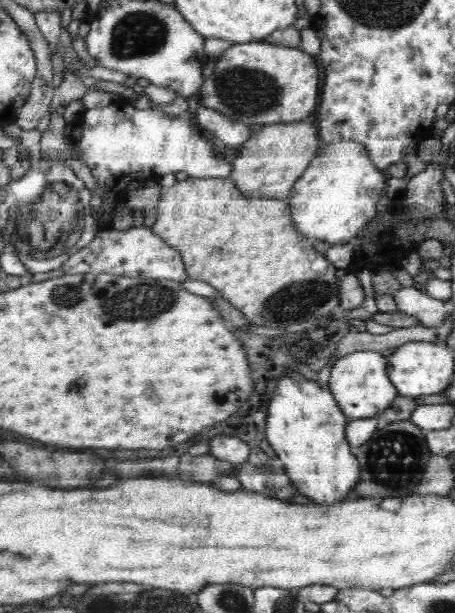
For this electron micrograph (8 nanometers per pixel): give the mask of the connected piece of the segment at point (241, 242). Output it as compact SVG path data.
M188 177L186 180L182 180L182 182L176 182L174 186L162 190L158 203L158 216L155 225L152 227L152 232L156 236L163 237L172 248L175 248L181 254L187 271L187 278L202 280L202 282L213 286L218 291L220 297L227 300L234 308L240 310L250 325L263 326L264 328L281 328L284 330L288 325L293 323L306 322L308 324L308 322L316 322L315 319L324 318L324 316L328 317L338 309L339 288L337 286L339 278L346 274L347 271L336 269L326 259L324 254L312 247L312 243L308 241L308 238L299 233L298 228L294 225L294 221L291 220L291 203L288 199L280 200L276 197L243 196L240 190L236 188L236 182L232 181L232 177L200 179Z

